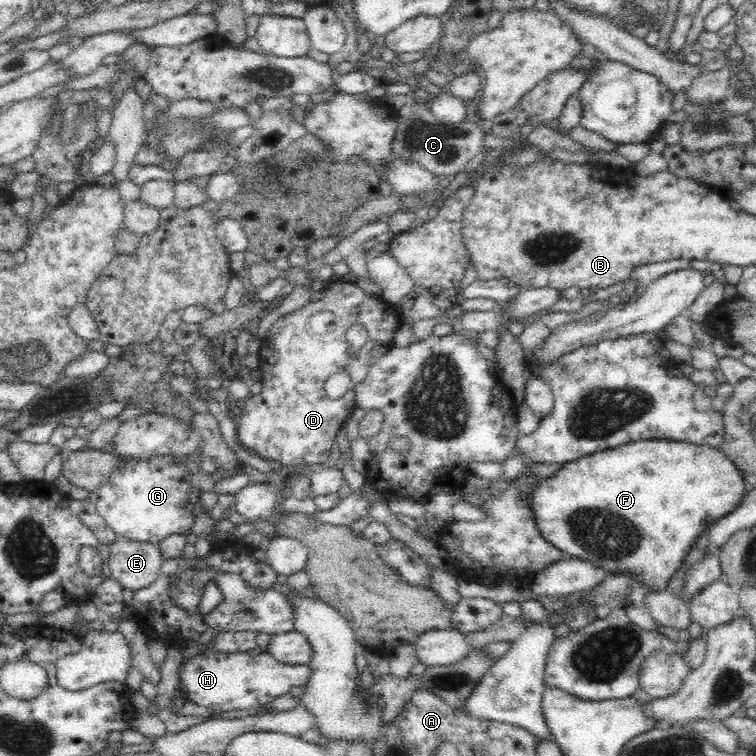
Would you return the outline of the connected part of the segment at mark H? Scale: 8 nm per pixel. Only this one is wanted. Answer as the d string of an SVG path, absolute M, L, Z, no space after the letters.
M258 646L248 652L225 653L207 649L204 656L184 661L179 667L180 682L186 687L191 702L217 713L267 706L294 687L305 687L310 676L310 666L283 664Z

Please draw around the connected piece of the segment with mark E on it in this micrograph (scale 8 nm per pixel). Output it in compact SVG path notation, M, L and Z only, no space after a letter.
M118 535L109 544L107 562L111 578L123 588L140 590L152 584L159 577L162 561L159 543L138 542Z

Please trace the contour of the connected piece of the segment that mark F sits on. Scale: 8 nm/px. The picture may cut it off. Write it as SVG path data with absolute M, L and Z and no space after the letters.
M654 439L623 444L564 463L552 478L538 480L526 501L542 538L565 556L587 560L609 572L629 572L645 588L662 590L706 524L732 512L745 493L742 471L721 449Z

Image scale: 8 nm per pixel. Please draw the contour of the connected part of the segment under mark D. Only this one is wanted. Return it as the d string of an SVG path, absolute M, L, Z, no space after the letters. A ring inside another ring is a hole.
M341 279L328 285L326 282L325 285L324 296L318 302L309 301L302 309L280 318L270 328L270 334L265 337L258 354L262 391L258 395L247 398L242 403L242 409L238 409L235 415L236 440L239 445L272 465L292 468L325 462L334 444L336 433L348 413L355 407L356 396L353 387L340 398L334 400L328 398L324 390L326 380L345 366L349 370L354 386L362 382L369 368L393 347L394 336L400 324L403 324L401 316L387 300L369 296L358 286ZM358 324L367 330L368 339L359 353L352 357L346 351L346 332Z

